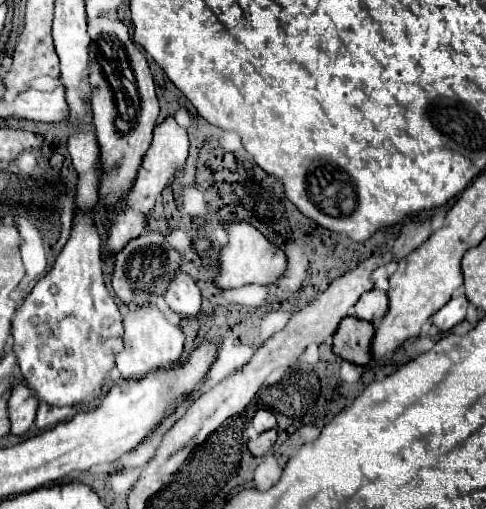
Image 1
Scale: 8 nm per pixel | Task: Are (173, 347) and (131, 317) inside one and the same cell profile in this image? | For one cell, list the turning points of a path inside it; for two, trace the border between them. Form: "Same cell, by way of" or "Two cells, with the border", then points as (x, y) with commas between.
Same cell, by way of (174, 346)

